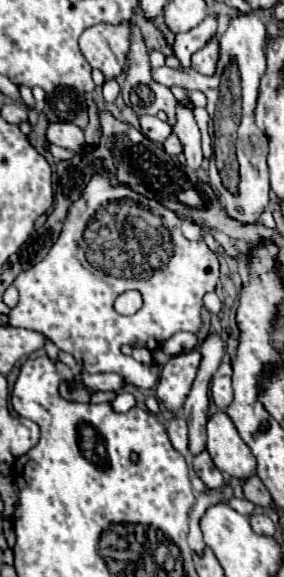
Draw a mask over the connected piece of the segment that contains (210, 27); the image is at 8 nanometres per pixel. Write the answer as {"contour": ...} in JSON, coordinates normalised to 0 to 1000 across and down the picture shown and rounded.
{"contour":[[[732,28],[718,31],[690,49],[648,55],[648,59],[620,59],[606,87],[613,97],[634,104],[641,118],[669,114],[669,101],[690,87],[704,87],[704,80],[718,80],[718,73],[732,73],[732,66],[746,66],[746,59],[761,59],[761,31]]]}

